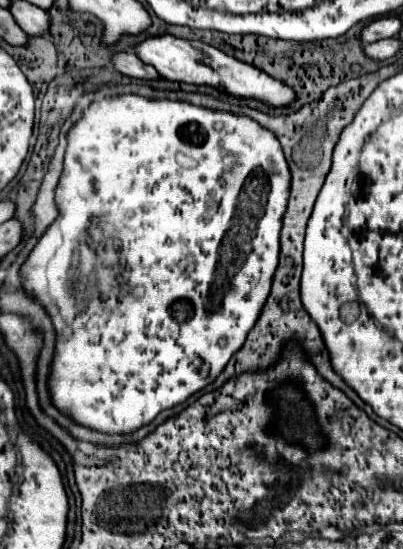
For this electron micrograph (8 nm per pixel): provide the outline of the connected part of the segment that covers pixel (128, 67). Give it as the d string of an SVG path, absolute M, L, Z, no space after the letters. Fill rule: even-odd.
M116 54L114 60L112 60L114 68L130 78L138 78L138 80L158 80L160 74L156 72L154 66L150 64L144 64L136 54Z

